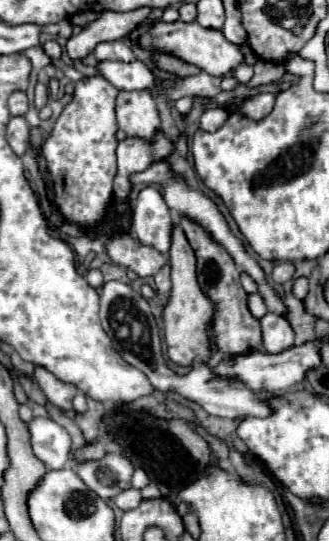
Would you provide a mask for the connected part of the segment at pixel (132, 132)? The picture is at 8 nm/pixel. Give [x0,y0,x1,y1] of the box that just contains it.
[117,89,161,141]

